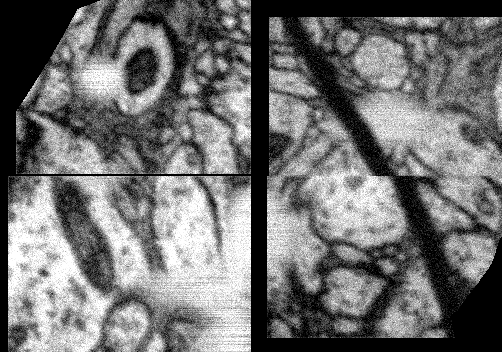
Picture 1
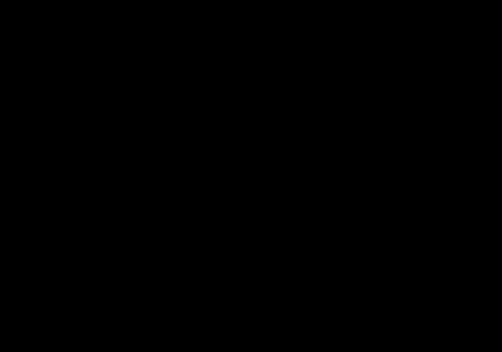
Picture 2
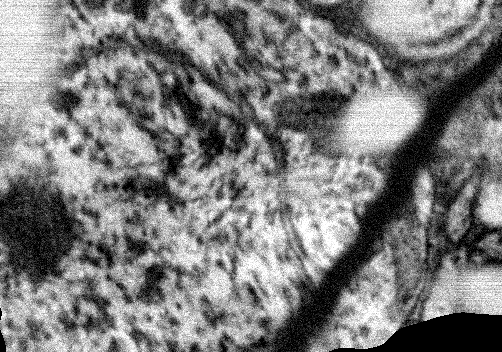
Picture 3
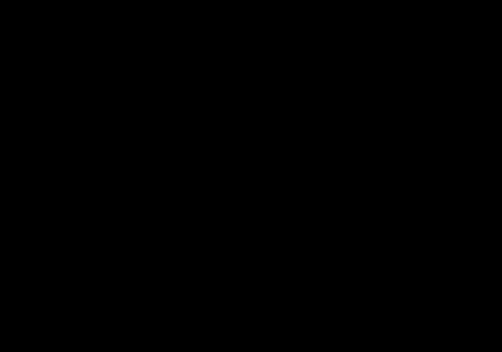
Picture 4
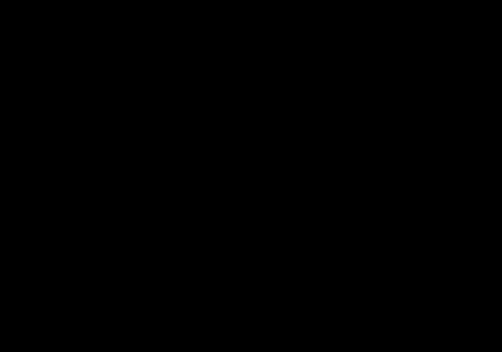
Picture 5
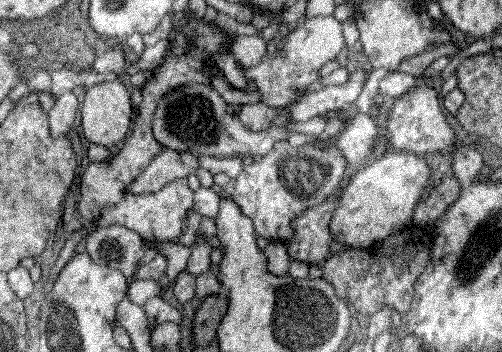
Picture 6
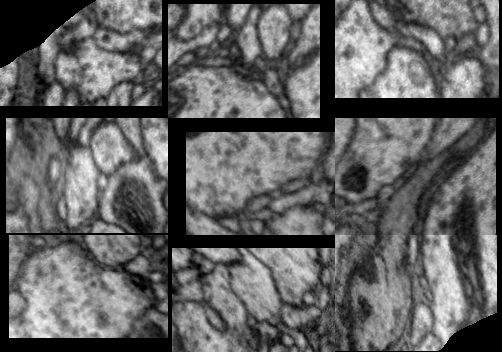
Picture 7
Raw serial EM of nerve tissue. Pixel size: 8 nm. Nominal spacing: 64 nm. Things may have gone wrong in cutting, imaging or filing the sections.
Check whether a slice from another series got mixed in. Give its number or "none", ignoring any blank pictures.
3

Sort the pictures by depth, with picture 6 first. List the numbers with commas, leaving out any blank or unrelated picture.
6, 1, 7

